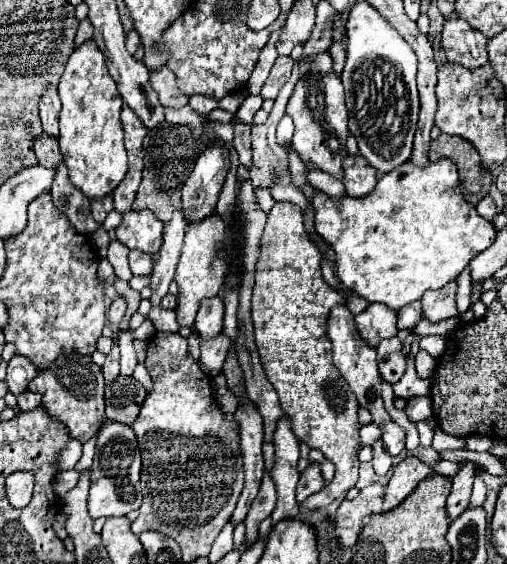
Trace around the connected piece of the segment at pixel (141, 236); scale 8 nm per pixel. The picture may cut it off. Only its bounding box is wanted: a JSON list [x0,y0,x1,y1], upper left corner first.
[115,210,163,254]

